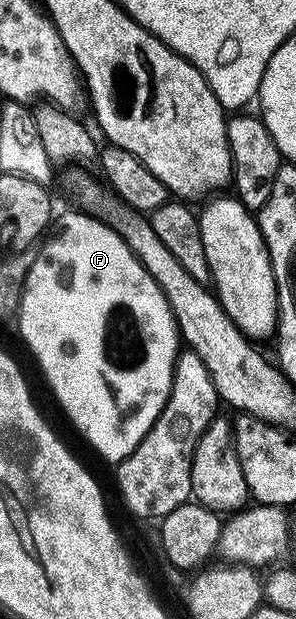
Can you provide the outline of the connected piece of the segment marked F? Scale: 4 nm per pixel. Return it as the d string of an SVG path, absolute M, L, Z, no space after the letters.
M85 215L87 216L63 217L61 229L53 237L50 235L40 245L37 261L35 266L31 266L31 274L25 283L25 293L21 299L19 321L21 320L21 336L25 339L25 344L29 347L30 354L37 359L37 364L41 367L41 372L45 375L45 380L49 383L50 390L57 395L57 400L61 403L62 410L69 415L70 422L81 431L82 438L103 459L110 460L110 465L116 466L123 463L137 449L139 442L143 442L143 438L147 438L147 434L153 429L155 422L159 422L159 418L171 398L173 379L177 369L177 358L182 351L183 341L181 333L177 331L175 314L171 310L163 290L155 282L153 273L148 272L142 266L141 259L129 249L127 242L121 237L120 233L106 224L104 220L98 220L95 215Z

